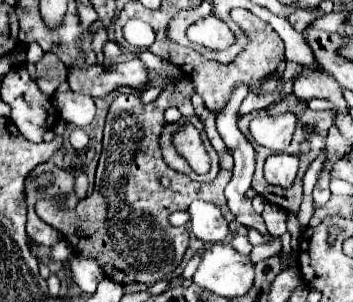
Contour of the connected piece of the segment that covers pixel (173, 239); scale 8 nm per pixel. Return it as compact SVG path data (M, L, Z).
M190 79L162 91L150 105L144 105L140 95L120 93L110 103L106 115L102 153L92 195L80 199L76 209L60 209L58 201L48 199L36 203L38 217L58 229L74 253L94 257L106 277L114 283L154 285L174 273L188 249L186 241L190 239L190 233L186 233L184 227L172 227L168 215L188 209L192 201L212 201L222 209L226 221L234 221L224 197L224 187L230 181L232 171L220 169L214 181L196 183L184 173L170 169L162 159L158 141L166 123L164 111L176 107L180 113L194 113L190 103L192 95L194 85Z

